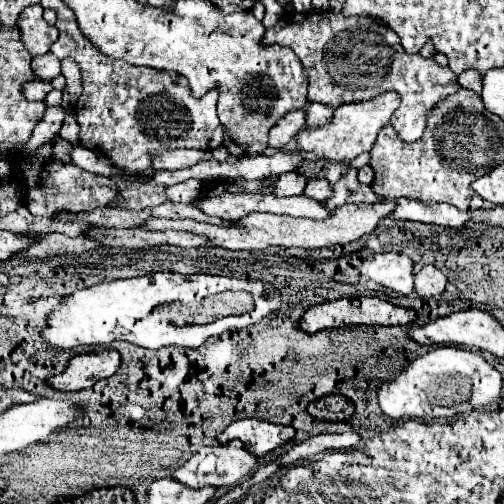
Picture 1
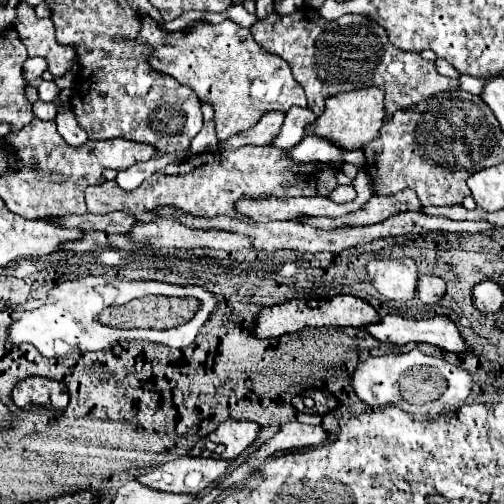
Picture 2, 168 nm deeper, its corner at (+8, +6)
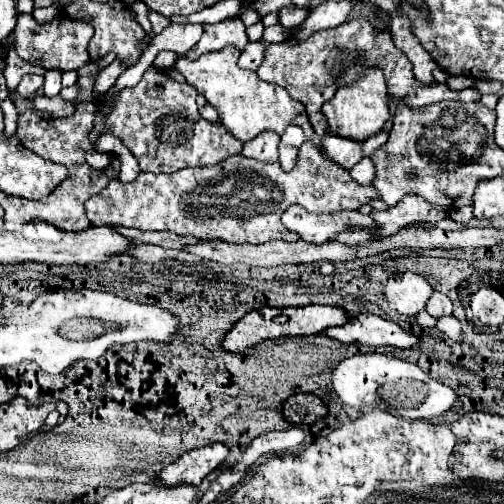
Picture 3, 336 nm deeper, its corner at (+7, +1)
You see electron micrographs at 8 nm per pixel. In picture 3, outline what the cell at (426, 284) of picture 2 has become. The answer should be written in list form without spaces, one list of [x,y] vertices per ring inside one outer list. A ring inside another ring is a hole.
[[[435,291],[429,301],[427,301],[427,313],[435,319],[439,317],[445,317],[445,315],[451,315],[453,313],[453,305],[451,305],[451,299],[439,291]]]

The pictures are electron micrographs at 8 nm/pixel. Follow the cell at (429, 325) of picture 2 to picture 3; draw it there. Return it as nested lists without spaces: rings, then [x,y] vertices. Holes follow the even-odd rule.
[[[359,313],[351,315],[345,325],[337,327],[327,327],[323,335],[337,339],[341,343],[359,343],[367,347],[399,347],[399,349],[409,349],[419,343],[419,339],[405,329],[401,329],[397,323],[381,319],[371,313]]]

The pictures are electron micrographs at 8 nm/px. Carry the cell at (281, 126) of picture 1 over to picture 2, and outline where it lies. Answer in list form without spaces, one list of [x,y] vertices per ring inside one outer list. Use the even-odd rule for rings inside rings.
[[[270,110],[268,114],[264,114],[264,118],[260,118],[260,122],[254,128],[250,128],[248,132],[238,134],[234,138],[230,138],[228,142],[222,142],[220,146],[230,150],[230,148],[240,148],[244,144],[258,144],[258,146],[272,144],[274,138],[278,136],[280,128],[282,128],[284,116],[286,114],[280,114],[278,110]]]

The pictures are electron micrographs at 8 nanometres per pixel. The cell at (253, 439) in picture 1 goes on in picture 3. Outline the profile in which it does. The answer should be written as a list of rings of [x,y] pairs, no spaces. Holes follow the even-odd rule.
[[[223,443],[197,447],[183,453],[177,461],[169,463],[159,475],[157,483],[163,487],[177,487],[177,485],[199,485],[221,461],[227,457],[229,449]]]

